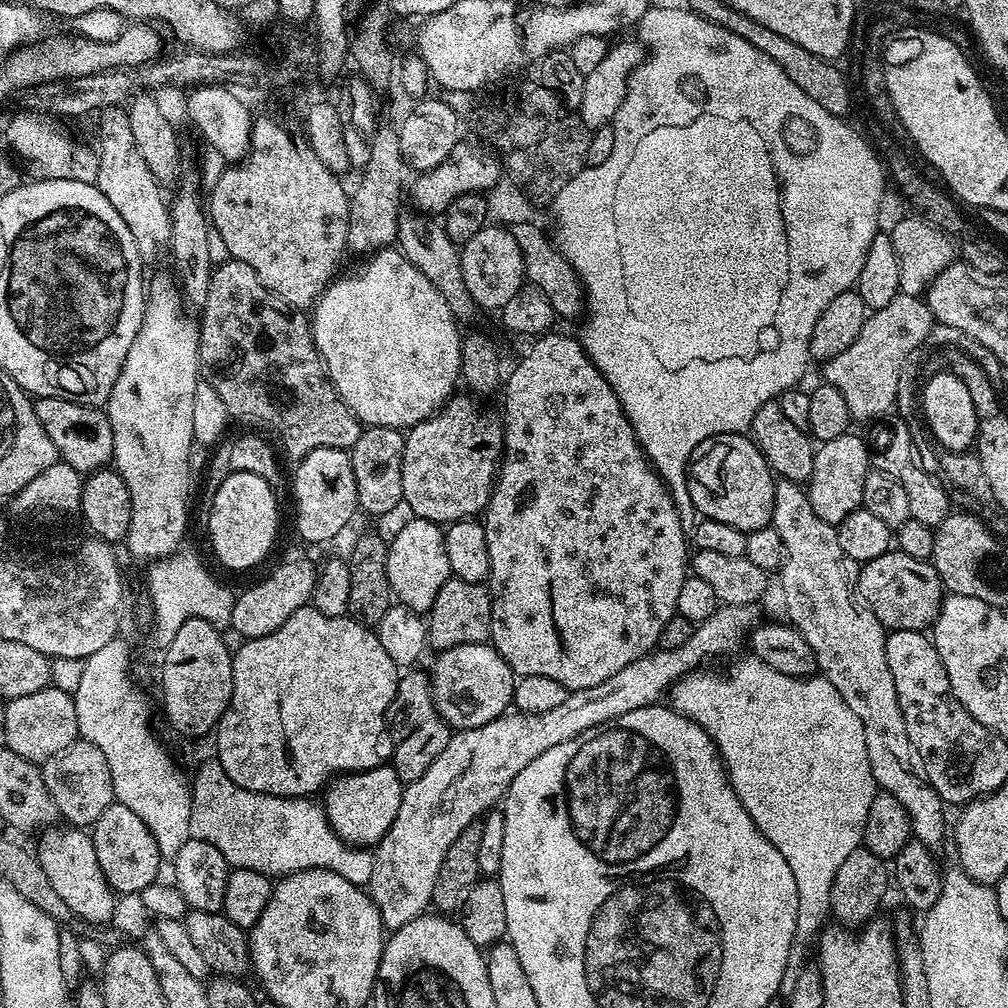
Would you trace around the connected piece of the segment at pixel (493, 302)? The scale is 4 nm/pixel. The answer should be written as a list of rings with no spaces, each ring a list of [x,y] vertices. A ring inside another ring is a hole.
[[[489,226],[474,234],[474,238],[460,248],[460,277],[481,309],[503,310],[506,302],[510,302],[510,298],[526,284],[522,252],[511,231],[504,226]]]

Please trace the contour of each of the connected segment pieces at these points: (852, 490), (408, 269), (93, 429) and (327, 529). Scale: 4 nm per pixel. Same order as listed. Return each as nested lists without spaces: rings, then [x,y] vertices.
[[[845,434],[823,441],[816,448],[814,470],[806,481],[806,491],[810,506],[814,506],[814,514],[818,514],[822,522],[833,526],[840,524],[846,514],[850,514],[864,503],[862,486],[866,486],[866,474],[870,470],[868,448],[862,437],[852,435]]]
[[[395,247],[381,248],[379,252],[371,253],[365,260],[368,261],[365,262],[364,269],[357,276],[341,275],[333,280],[326,291],[322,293],[320,299],[312,305],[310,309],[312,342],[316,346],[316,351],[320,353],[322,367],[328,379],[332,381],[333,388],[340,395],[341,402],[360,419],[361,425],[370,428],[386,426],[387,428],[407,430],[440,411],[445,402],[453,395],[454,389],[452,387],[458,384],[460,375],[460,338],[462,332],[461,329],[456,329],[458,321],[452,315],[450,306],[446,306],[446,298],[442,298],[442,294],[438,294],[438,290],[430,282],[430,278],[426,278],[426,274],[422,274],[422,270],[418,270],[418,266],[410,263]]]
[[[37,396],[34,403],[38,422],[42,422],[46,434],[50,434],[50,442],[54,442],[56,455],[63,463],[74,466],[74,470],[81,474],[97,472],[113,463],[114,430],[103,407],[49,396]]]
[[[319,448],[301,458],[295,468],[296,473],[290,476],[290,492],[292,488],[292,496],[296,499],[296,532],[308,544],[324,544],[334,539],[358,512],[351,455],[343,448]]]

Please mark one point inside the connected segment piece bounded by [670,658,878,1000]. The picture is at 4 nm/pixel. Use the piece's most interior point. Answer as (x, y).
(794, 753)

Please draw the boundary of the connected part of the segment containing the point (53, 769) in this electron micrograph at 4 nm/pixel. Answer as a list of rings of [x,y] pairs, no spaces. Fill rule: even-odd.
[[[81,738],[70,742],[70,746],[58,750],[58,754],[44,761],[40,773],[46,782],[46,790],[50,790],[50,798],[54,798],[57,813],[63,819],[65,816],[69,825],[87,829],[98,818],[102,818],[102,810],[106,810],[115,801],[109,763],[93,742]]]

